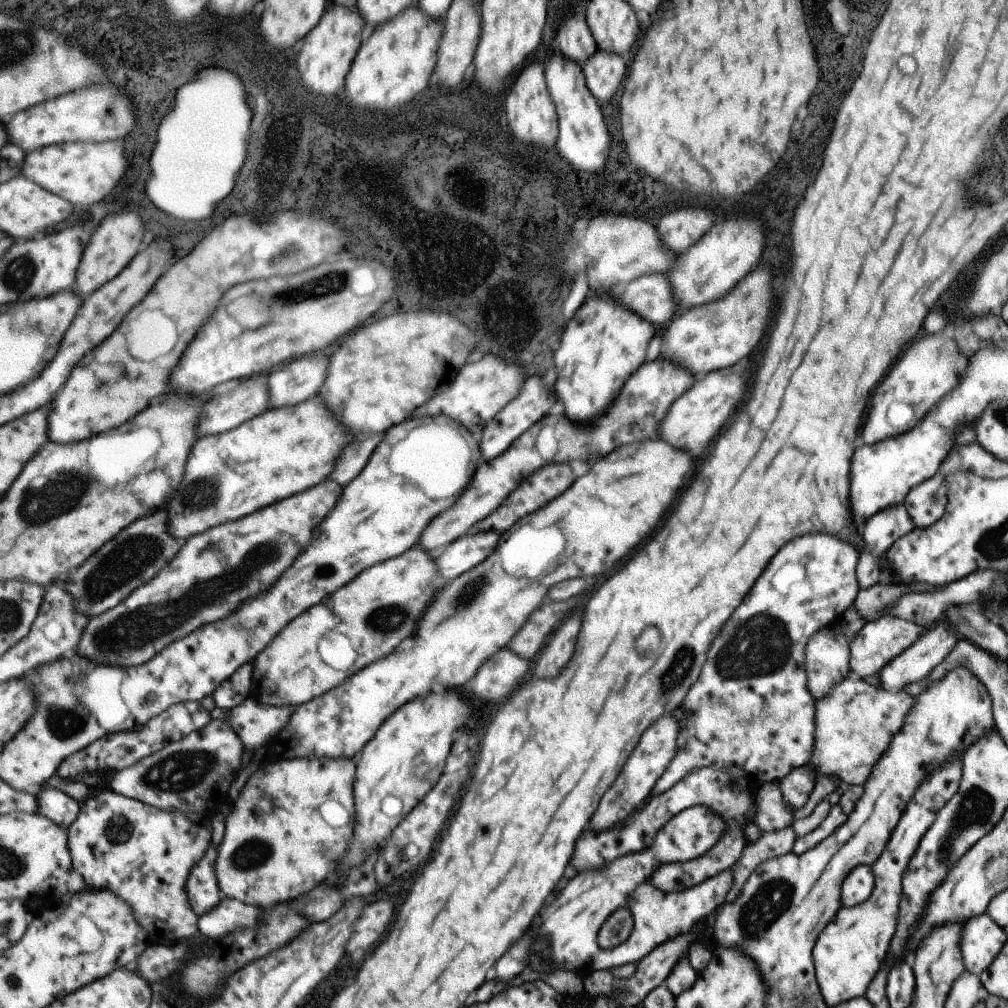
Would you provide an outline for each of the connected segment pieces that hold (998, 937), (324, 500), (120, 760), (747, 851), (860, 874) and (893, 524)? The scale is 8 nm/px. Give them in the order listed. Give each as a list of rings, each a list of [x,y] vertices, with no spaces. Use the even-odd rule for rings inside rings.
[[[985,913],[965,920],[959,932],[959,952],[964,970],[977,976],[984,972],[1006,938],[1003,930]]]
[[[328,479],[318,486],[267,506],[254,514],[231,523],[211,528],[206,533],[189,538],[183,543],[175,560],[171,560],[153,580],[137,588],[115,609],[93,617],[81,638],[79,658],[83,662],[121,666],[125,669],[150,662],[173,642],[195,633],[199,628],[223,621],[253,600],[260,599],[273,584],[277,584],[295,558],[311,544],[321,522],[333,512],[344,488]]]
[[[190,701],[175,704],[150,722],[147,722],[147,725],[141,727],[140,730],[112,733],[111,736],[101,738],[94,744],[87,746],[87,749],[73,754],[63,762],[62,766],[59,766],[58,775],[63,779],[74,779],[77,776],[90,774],[111,775],[117,770],[130,768],[133,764],[137,764],[139,760],[160,752],[173,742],[185,739],[193,732],[207,726],[211,720],[211,713],[203,708],[201,702]]]
[[[790,826],[783,830],[773,830],[762,833],[757,840],[747,843],[741,850],[739,858],[731,866],[731,878],[733,878],[733,890],[737,892],[743,887],[743,882],[751,875],[751,872],[769,859],[779,858],[792,853],[792,845],[796,835]]]
[[[871,865],[855,866],[843,878],[840,887],[840,906],[851,907],[862,904],[873,891]]]
[[[902,504],[885,508],[866,520],[861,530],[861,545],[858,547],[856,580],[858,588],[869,588],[880,582],[881,563],[889,546],[914,529]]]

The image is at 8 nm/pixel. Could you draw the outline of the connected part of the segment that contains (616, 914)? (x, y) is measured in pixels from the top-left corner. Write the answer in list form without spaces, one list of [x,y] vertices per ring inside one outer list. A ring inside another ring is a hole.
[[[627,904],[619,906],[599,926],[596,937],[597,946],[602,949],[609,949],[621,944],[627,940],[632,927],[632,918]]]

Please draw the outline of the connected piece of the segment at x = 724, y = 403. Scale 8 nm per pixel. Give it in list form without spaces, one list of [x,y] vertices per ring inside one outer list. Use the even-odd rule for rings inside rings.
[[[737,362],[733,366],[727,366],[723,370],[707,372],[691,384],[689,390],[685,390],[679,398],[671,402],[663,418],[661,426],[661,438],[669,442],[675,448],[685,450],[691,456],[699,456],[707,450],[709,442],[719,434],[719,428],[729,418],[737,402],[743,398],[743,392],[747,388],[747,364]]]

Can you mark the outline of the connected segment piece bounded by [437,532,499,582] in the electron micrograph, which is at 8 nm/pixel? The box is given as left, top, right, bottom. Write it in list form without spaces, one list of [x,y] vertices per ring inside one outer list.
[[[497,532],[469,533],[437,554],[439,575],[447,582],[455,580],[484,562],[493,553],[499,540]]]

